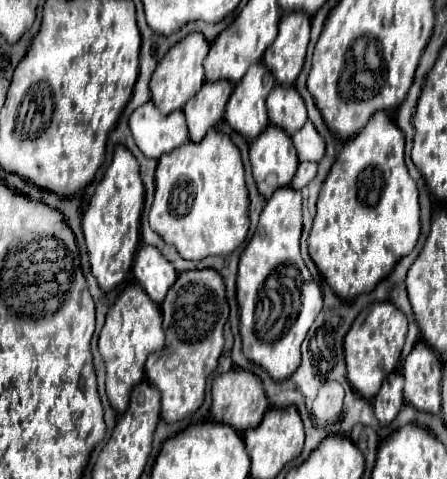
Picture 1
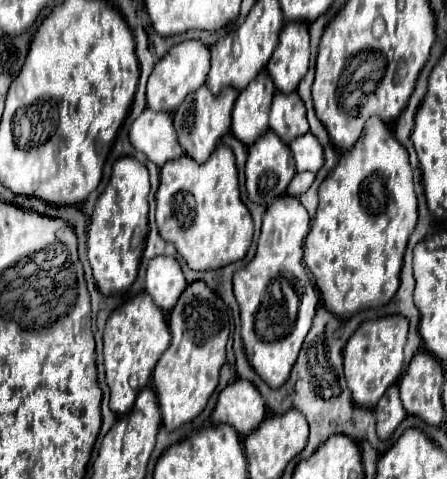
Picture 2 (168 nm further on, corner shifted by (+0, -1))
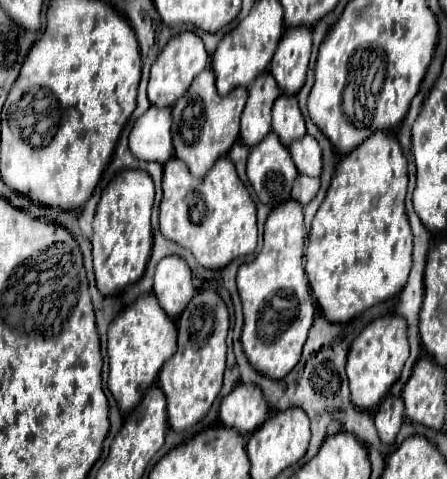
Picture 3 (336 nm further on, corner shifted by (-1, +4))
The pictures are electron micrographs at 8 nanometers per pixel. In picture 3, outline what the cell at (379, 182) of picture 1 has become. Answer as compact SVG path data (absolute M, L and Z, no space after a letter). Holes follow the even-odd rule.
M376 131L336 165L336 173L330 181L326 197L312 221L306 247L306 275L314 299L324 317L332 323L350 321L372 305L378 305L402 291L410 273L414 245L414 235L404 211L406 189L406 159L402 155L400 143L390 133Z

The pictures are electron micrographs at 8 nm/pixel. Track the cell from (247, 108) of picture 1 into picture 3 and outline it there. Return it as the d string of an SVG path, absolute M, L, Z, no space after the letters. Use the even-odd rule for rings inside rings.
M264 71L248 87L248 103L240 117L240 139L244 145L254 147L270 133L270 109L280 95L276 79Z

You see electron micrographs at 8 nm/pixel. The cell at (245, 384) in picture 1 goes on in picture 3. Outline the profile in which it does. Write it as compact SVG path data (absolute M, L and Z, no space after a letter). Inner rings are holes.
M238 383L232 393L222 399L218 415L224 427L236 429L246 435L256 431L256 427L264 423L266 413L268 405L260 387L254 383Z

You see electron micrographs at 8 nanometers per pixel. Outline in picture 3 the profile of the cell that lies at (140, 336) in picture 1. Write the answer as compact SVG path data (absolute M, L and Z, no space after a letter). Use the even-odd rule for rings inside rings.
M150 293L136 299L130 307L116 315L108 327L108 357L110 377L108 389L112 391L122 413L130 413L140 403L144 391L156 381L160 367L176 353L176 323L164 315L158 299Z

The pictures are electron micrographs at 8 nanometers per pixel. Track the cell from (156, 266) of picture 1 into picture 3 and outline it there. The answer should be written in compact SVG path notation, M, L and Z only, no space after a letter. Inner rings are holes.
M170 255L158 263L152 293L158 297L162 309L172 319L176 319L184 311L184 307L194 295L194 287L192 287L192 271L182 257Z

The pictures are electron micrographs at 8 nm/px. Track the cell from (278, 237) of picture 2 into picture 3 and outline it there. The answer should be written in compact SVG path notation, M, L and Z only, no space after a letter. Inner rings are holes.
M288 199L286 203L280 203L276 209L272 209L272 213L264 223L264 247L260 255L254 259L254 263L240 267L236 275L236 283L238 283L242 307L244 307L244 329L242 329L244 353L250 365L258 373L268 375L272 379L284 379L296 367L316 315L314 297L312 297L306 269L304 269L306 231L302 235L302 219L304 219L304 207L300 207L300 203L296 203L294 199Z

